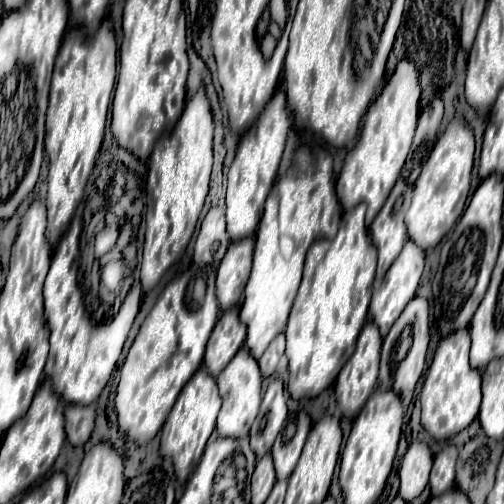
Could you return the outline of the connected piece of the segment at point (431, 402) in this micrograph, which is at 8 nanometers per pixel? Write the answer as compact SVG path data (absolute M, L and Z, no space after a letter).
M459 330L443 338L437 346L433 364L421 392L421 424L435 440L449 440L465 430L479 414L481 406L481 372L469 364L469 330Z

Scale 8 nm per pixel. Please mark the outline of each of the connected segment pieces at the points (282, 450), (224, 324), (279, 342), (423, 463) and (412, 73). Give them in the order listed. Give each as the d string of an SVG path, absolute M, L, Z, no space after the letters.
M301 410L299 418L297 418L297 432L295 436L289 440L289 442L275 442L275 448L271 450L271 456L273 456L273 462L275 462L275 472L277 472L277 480L287 480L295 466L297 466L297 460L303 452L303 446L305 446L305 440L307 440L307 434L311 430L311 418L305 414L305 410Z
M233 308L229 310L229 314L223 314L217 326L213 328L203 358L203 366L207 368L207 372L217 378L223 372L223 368L231 362L231 358L239 352L243 342L245 342L245 324L239 318L239 308Z
M275 338L273 346L269 346L269 350L259 358L259 366L263 376L273 376L279 372L279 364L285 356L285 338Z
M425 442L411 444L399 466L399 478L401 478L399 496L405 502L413 502L427 488L431 466L433 466L433 454L427 448L427 444Z
M401 60L381 96L369 106L359 142L353 146L345 160L343 172L337 180L337 198L345 212L353 210L359 202L367 202L367 226L389 198L389 192L393 190L411 152L411 142L419 118L419 96L419 72L413 62Z

